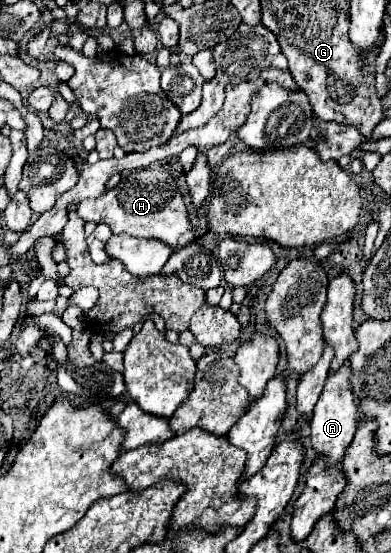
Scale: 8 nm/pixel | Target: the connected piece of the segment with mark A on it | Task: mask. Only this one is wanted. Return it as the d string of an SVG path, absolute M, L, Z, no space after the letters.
M347 360L339 372L331 372L325 388L321 392L321 398L313 410L313 418L311 418L311 442L313 448L323 456L323 460L329 466L335 466L335 462L339 462L347 450L347 446L353 442L353 434L361 422L359 416L359 408L357 408L357 396L351 390L351 362Z

